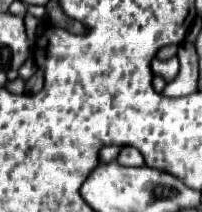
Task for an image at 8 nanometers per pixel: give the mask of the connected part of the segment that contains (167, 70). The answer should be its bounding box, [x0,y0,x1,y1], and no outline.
[151,58,179,82]

